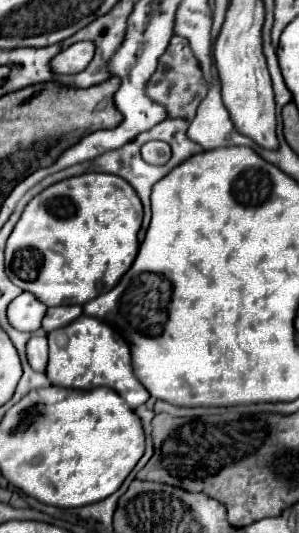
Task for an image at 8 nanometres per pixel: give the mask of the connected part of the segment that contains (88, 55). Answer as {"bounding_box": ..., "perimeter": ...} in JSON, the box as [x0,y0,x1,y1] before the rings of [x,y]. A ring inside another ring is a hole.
{"bounding_box":[53,41,95,75],"perimeter":[[[79,41],[75,45],[71,45],[69,49],[61,51],[61,55],[57,55],[53,59],[53,69],[61,75],[73,75],[77,71],[83,71],[89,61],[95,55],[95,43],[93,41]]]}

